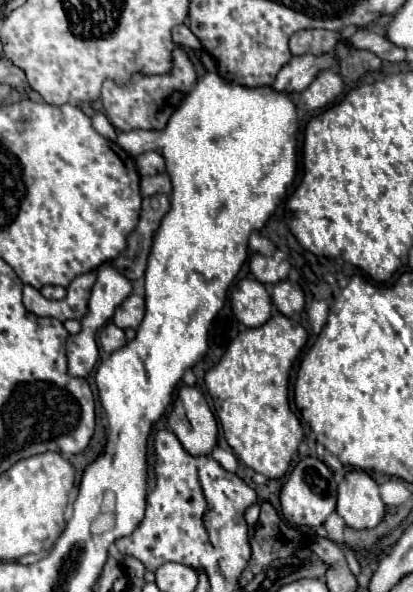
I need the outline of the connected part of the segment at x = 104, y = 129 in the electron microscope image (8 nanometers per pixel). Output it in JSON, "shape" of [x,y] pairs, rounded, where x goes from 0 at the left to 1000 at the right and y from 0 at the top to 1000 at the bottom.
{"shape":[[[245,189],[230,193],[230,199],[225,199],[225,216],[230,216],[245,230],[254,230],[254,233],[264,233],[264,236],[278,236],[278,216],[274,216],[269,206],[254,199],[254,193],[245,193]]]}

